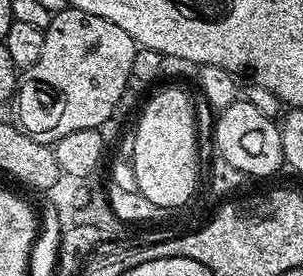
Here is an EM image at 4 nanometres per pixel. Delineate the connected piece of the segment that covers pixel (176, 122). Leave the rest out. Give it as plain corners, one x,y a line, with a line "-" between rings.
163,89
147,101
139,122
133,127
133,149
130,155
135,172
135,188
139,193
168,211
179,209
195,193
199,181
199,137
195,134
195,109
191,101
179,89

